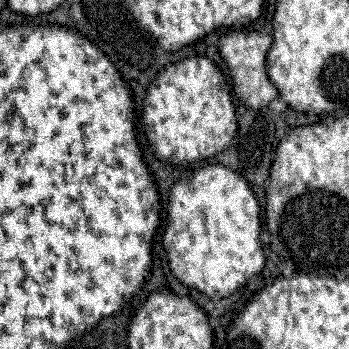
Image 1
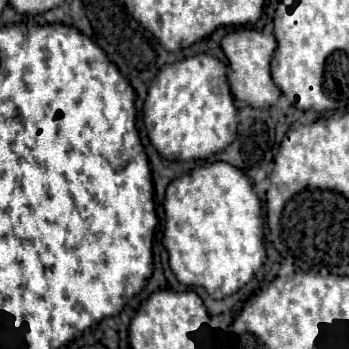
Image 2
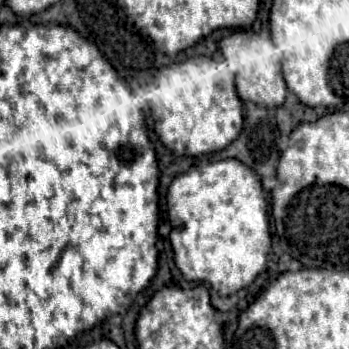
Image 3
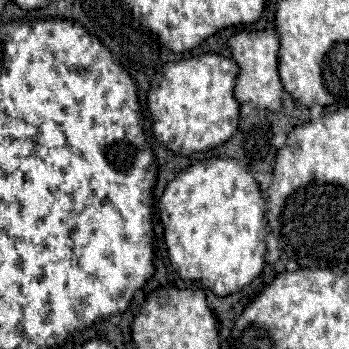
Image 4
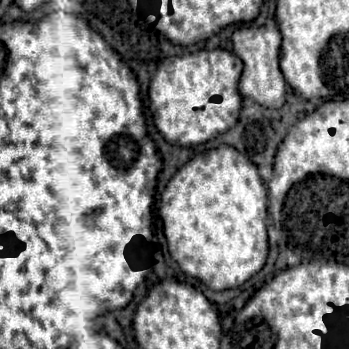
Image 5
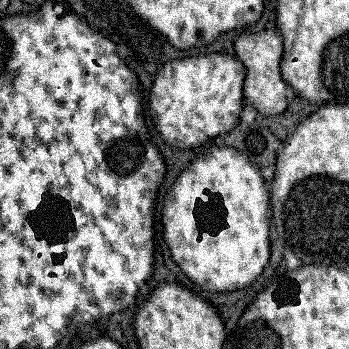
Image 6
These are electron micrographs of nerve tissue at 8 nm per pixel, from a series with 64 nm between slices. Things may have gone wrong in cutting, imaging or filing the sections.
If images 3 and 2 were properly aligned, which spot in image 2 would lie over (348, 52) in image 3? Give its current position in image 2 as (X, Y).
(343, 54)

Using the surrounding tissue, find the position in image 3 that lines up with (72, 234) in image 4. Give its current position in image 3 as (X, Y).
(77, 232)

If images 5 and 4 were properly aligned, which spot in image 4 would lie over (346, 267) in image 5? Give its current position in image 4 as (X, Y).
(346, 272)

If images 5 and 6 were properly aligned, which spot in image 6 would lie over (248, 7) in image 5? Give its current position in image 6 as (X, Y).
(248, 12)

